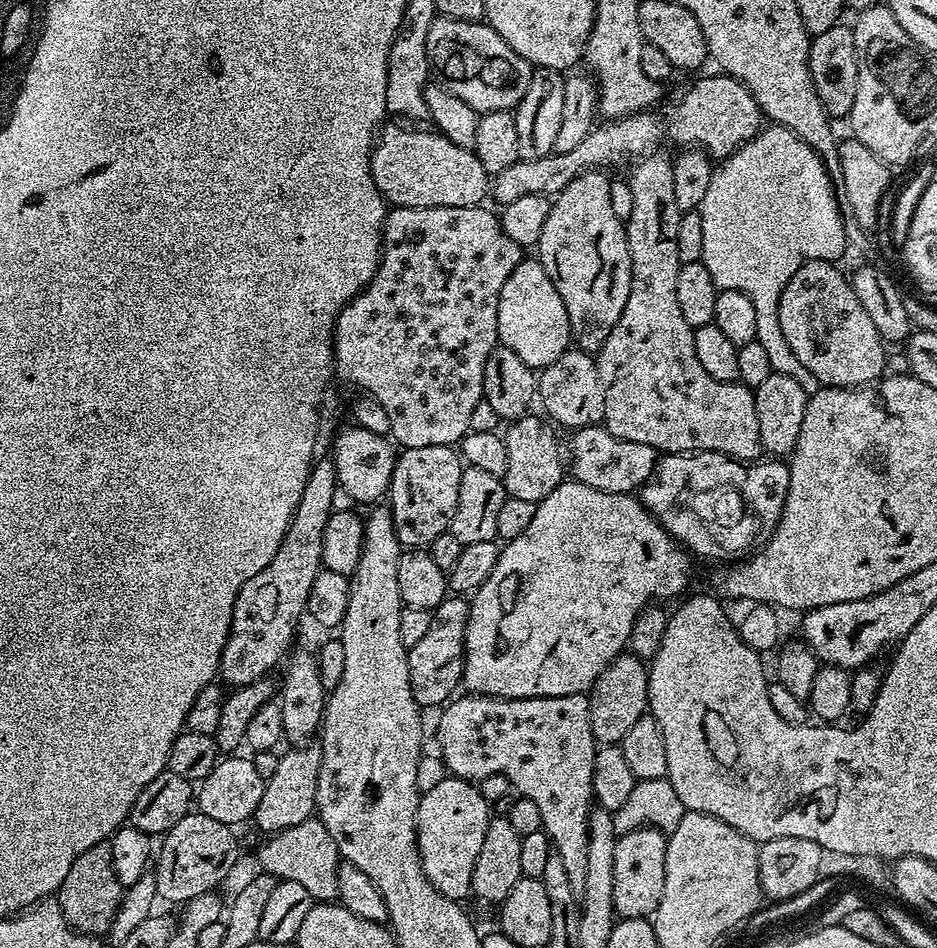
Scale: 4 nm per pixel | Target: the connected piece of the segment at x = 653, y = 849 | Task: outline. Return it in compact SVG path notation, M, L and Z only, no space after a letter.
M642 827L621 835L614 850L614 910L617 917L648 918L662 902L662 886L666 886L666 846L668 837L654 827Z

